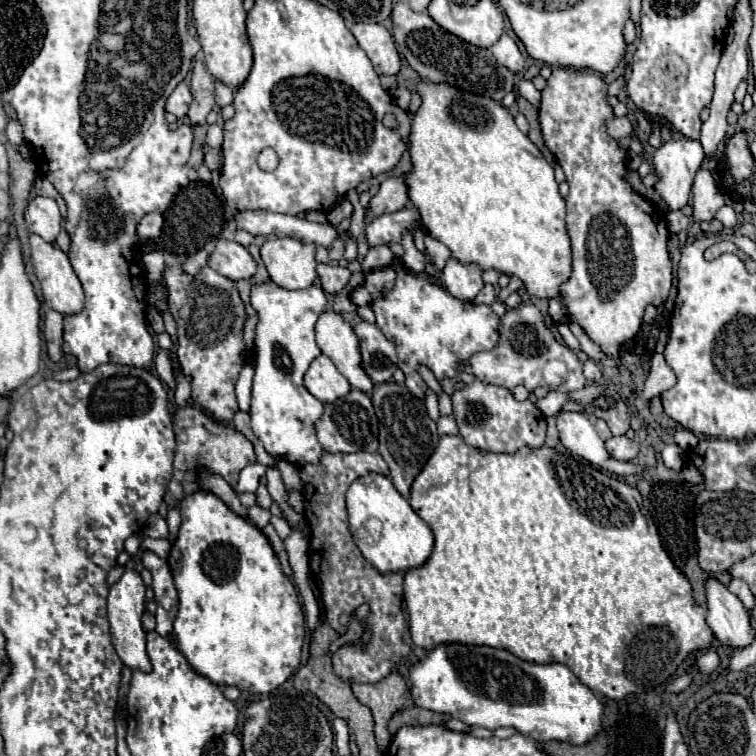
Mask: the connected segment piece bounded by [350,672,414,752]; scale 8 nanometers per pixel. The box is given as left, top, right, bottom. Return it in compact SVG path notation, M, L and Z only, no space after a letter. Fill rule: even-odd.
M392 672L386 678L382 678L380 682L374 682L374 684L360 684L360 682L350 680L350 686L352 686L354 696L364 706L368 706L372 710L378 750L387 752L390 747L390 740L392 740L392 736L386 728L388 720L400 708L414 706L412 694L408 690L404 678L398 672Z

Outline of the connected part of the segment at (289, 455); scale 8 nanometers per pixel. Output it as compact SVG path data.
M272 280L252 286L250 304L258 314L254 338L254 386L250 418L252 430L262 440L268 454L278 456L296 466L308 462L318 464L324 450L316 440L314 422L322 416L324 406L302 384L310 362L320 356L314 340L316 316L326 310L326 294L320 286L304 290L286 290Z

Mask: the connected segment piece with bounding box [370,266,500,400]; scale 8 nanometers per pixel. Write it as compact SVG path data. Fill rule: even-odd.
M404 266L396 268L396 284L394 284L394 288L388 290L384 296L376 298L370 306L372 306L374 314L376 314L376 326L396 346L398 360L400 360L398 368L406 376L406 388L414 396L418 396L420 400L426 398L428 386L426 386L424 380L418 380L418 364L428 366L432 370L432 374L436 376L436 380L454 378L462 370L462 362L466 362L470 356L474 356L478 352L492 350L498 344L498 340L500 340L500 316L494 314L490 306L458 300L452 294L448 294L444 288L428 282L428 278L424 278L424 276L412 274Z

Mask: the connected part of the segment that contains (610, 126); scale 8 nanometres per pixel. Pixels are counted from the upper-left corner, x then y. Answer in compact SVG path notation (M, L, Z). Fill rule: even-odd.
M615 117L606 126L608 134L615 139L628 136L634 129L627 117Z

